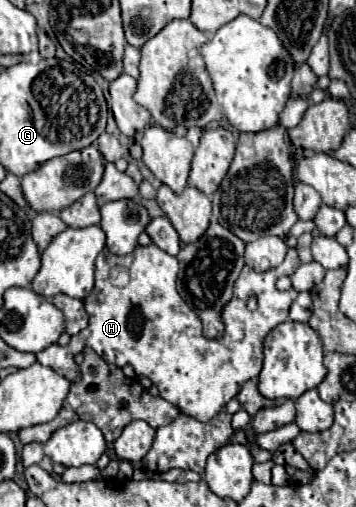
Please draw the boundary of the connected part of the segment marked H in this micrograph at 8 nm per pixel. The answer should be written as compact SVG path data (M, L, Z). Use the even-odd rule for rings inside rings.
M155 244L137 246L127 256L117 256L103 248L95 262L95 286L83 300L89 314L89 326L73 336L67 346L51 344L37 354L37 360L73 380L73 356L83 348L93 348L109 364L117 364L119 368L131 364L139 376L147 376L159 388L161 398L181 406L183 414L197 418L199 422L209 422L237 396L247 380L259 376L263 364L263 338L273 326L287 320L289 306L293 298L297 298L297 290L279 292L275 282L279 276L293 274L299 264L297 250L293 248L287 252L287 260L273 270L259 274L245 266L235 282L233 298L225 304L223 336L207 340L203 336L201 318L185 304L175 288L179 272L175 256L169 256ZM115 266L127 268L129 274L113 272ZM113 276L117 276L117 286L113 284ZM251 296L257 298L255 310L247 308Z

